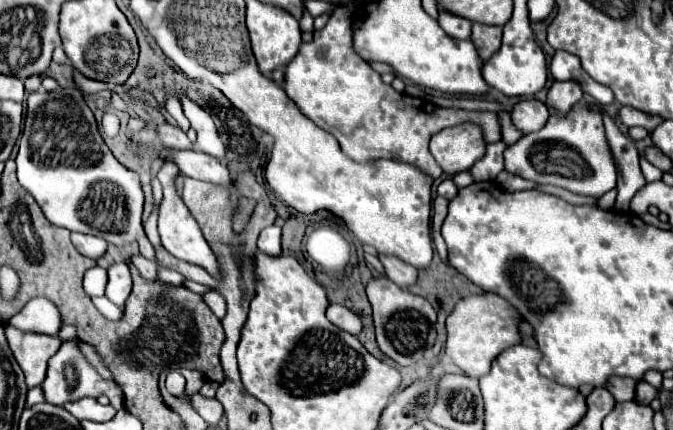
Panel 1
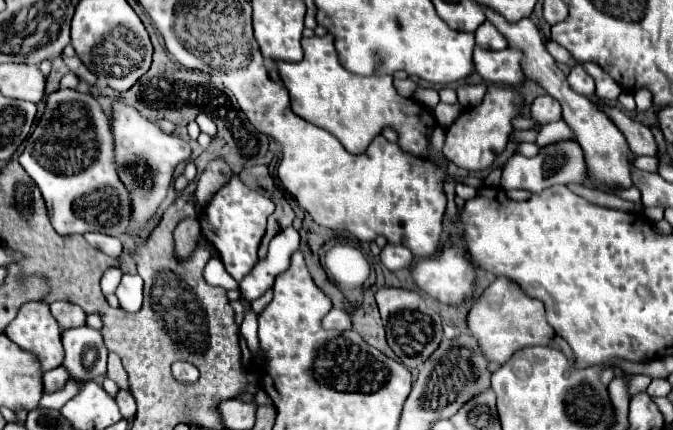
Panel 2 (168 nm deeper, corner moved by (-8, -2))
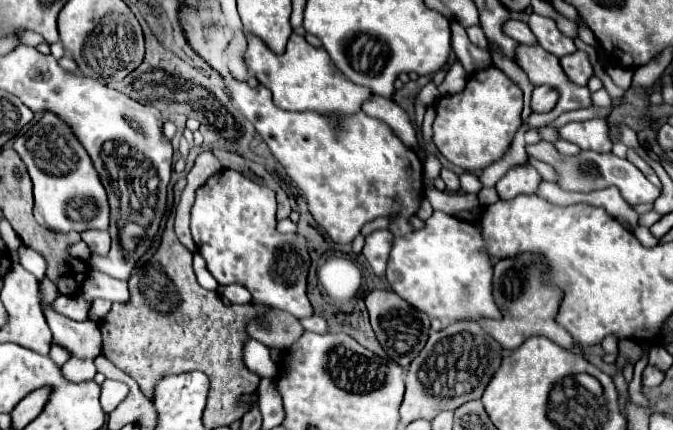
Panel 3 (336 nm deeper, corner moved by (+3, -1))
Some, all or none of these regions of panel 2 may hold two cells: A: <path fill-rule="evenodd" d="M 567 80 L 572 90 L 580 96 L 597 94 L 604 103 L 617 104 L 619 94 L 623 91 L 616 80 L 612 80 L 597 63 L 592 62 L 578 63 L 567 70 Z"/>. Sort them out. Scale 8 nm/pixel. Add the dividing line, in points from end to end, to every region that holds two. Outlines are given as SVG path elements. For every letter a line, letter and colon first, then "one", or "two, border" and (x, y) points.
A: two, border (582, 63), (584, 69), (592, 77), (594, 93)

